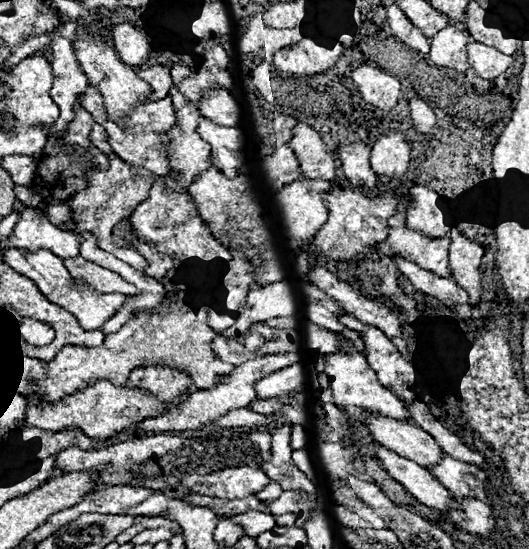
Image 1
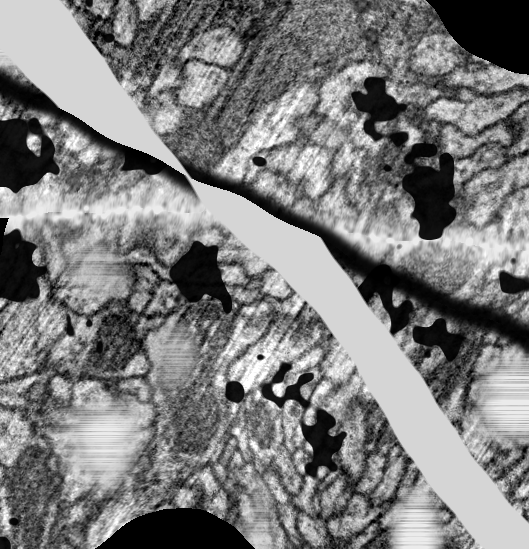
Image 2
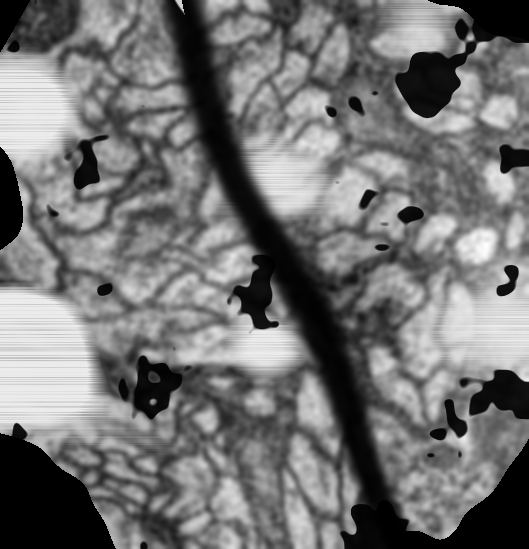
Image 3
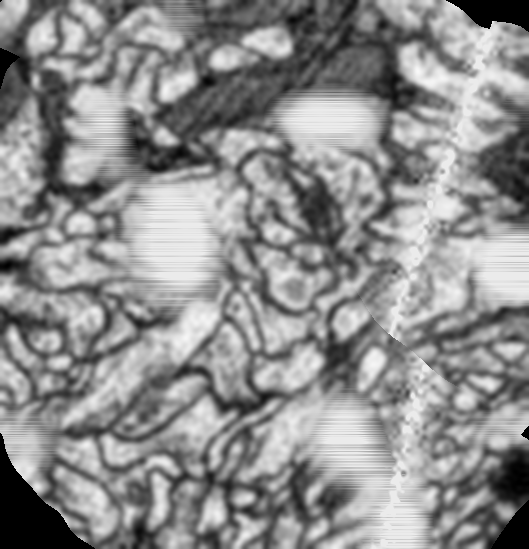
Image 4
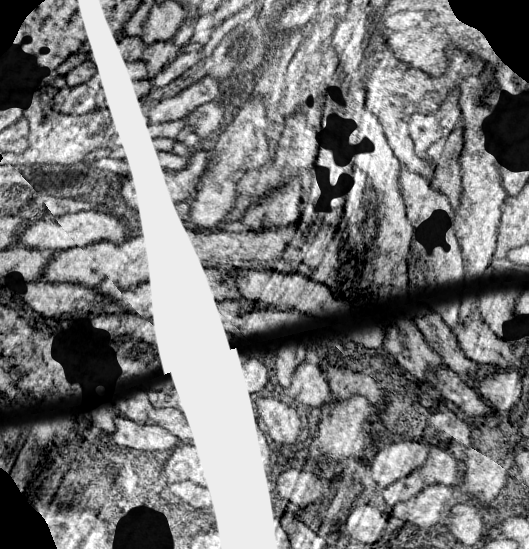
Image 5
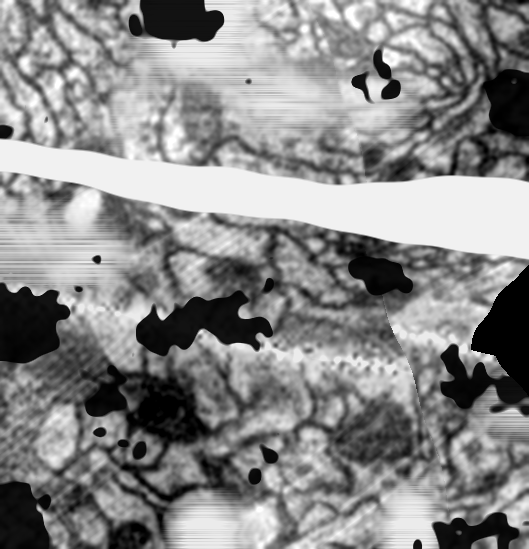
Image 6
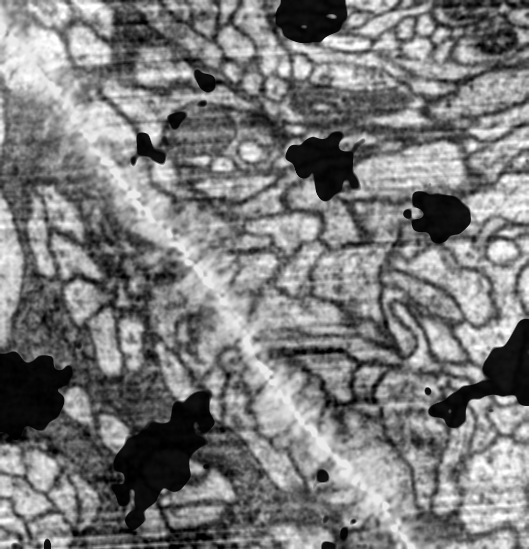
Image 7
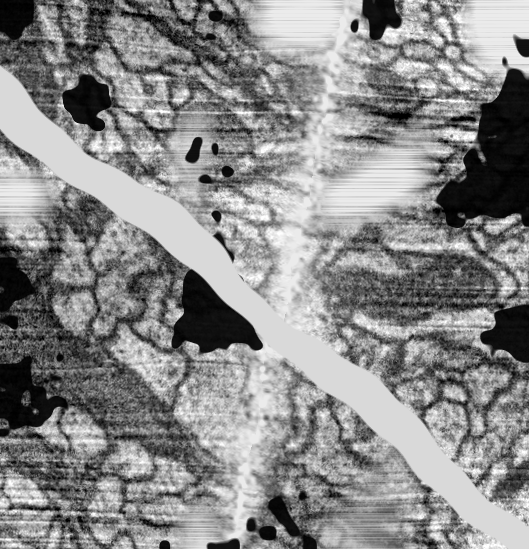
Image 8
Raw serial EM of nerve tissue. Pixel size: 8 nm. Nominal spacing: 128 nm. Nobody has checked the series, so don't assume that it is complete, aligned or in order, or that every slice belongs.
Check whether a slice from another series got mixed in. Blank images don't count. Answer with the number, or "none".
none

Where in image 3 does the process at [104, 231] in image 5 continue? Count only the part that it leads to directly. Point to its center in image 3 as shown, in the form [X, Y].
[318, 477]

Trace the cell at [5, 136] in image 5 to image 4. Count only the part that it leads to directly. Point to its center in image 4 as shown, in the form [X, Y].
[480, 359]

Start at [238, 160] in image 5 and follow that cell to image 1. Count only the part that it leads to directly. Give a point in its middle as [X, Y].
[278, 384]

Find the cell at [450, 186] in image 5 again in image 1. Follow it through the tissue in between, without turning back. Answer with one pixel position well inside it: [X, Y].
[113, 192]

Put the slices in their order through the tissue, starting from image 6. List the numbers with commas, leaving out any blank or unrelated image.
6, 2, 8, 4, 7, 1, 3, 5

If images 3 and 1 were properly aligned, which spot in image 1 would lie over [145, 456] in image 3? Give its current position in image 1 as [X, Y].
[286, 506]

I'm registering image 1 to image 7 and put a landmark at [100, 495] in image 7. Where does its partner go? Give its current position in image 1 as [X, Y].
[393, 31]

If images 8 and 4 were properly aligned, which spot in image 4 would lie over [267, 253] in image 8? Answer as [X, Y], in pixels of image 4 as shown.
[299, 298]

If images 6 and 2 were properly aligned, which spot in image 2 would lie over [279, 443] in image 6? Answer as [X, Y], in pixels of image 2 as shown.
[144, 233]

